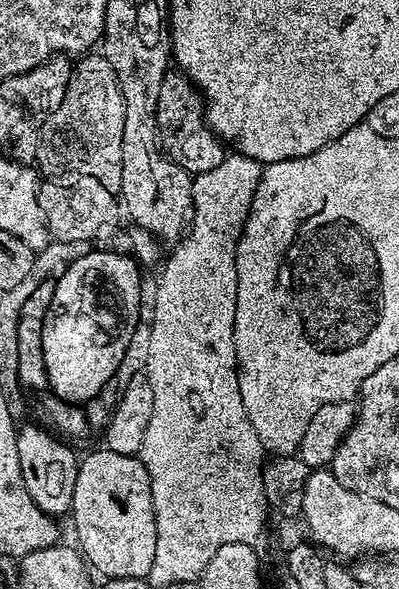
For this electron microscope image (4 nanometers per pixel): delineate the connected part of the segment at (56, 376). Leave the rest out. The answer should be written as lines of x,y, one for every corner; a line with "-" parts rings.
93,249
78,261
74,261
64,275
55,280
56,288
51,288
50,294
52,296
52,304
48,306
48,312
44,317
44,324
42,325
42,361
46,369
46,377
48,378
48,387
51,394
64,399
65,402
73,405
84,405
87,399
92,399
112,378
116,375
116,370
120,367
120,362
124,359
124,354
128,351
128,346
131,348
134,343
134,333
137,324
141,322
140,317
140,271
137,260
131,254
119,255
116,251
99,251

